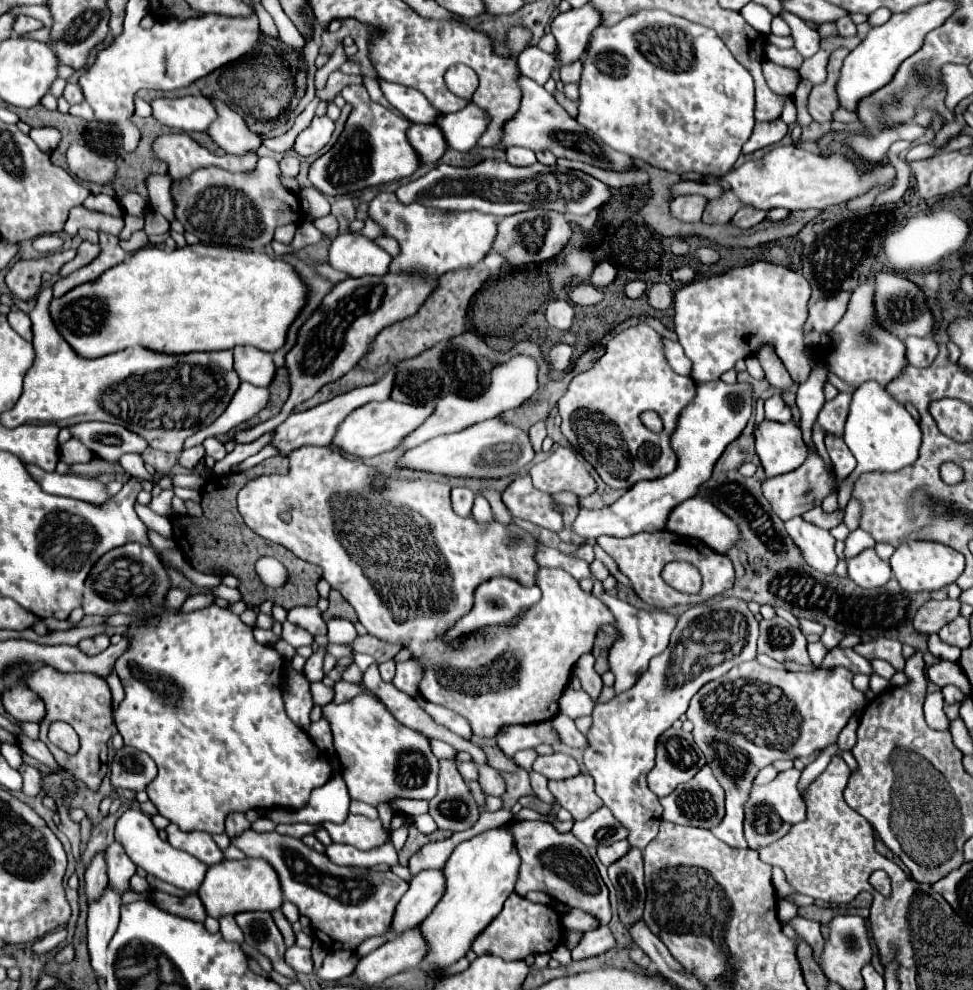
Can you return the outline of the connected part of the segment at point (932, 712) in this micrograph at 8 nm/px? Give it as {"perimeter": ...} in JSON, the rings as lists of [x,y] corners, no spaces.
{"perimeter":[[[941,691],[927,693],[927,697],[925,697],[925,719],[933,729],[947,729],[949,727],[949,719],[943,713]]]}

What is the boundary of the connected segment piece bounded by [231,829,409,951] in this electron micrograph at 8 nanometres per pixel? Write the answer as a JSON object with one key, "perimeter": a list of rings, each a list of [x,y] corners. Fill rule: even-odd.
{"perimeter":[[[249,829],[243,837],[231,839],[231,843],[247,857],[265,859],[275,867],[283,897],[297,905],[299,915],[305,915],[311,921],[315,937],[327,951],[355,951],[365,939],[387,933],[395,905],[409,887],[407,881],[395,877],[391,871],[381,873],[367,867],[339,867],[331,863],[325,853],[309,849],[301,839],[279,835],[275,831],[255,833]],[[387,875],[389,879],[385,879]]]}

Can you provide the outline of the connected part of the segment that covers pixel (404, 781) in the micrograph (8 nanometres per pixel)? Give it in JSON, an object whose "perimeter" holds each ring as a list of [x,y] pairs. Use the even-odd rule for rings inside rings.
{"perimeter":[[[359,683],[359,687],[363,689],[363,693],[349,699],[347,703],[323,707],[323,715],[327,717],[331,731],[333,731],[335,751],[339,755],[341,771],[343,771],[345,783],[349,787],[351,799],[359,799],[359,801],[377,805],[381,801],[389,803],[391,799],[397,799],[397,797],[405,797],[405,799],[431,799],[431,797],[435,797],[435,793],[439,789],[439,761],[431,753],[429,737],[423,735],[421,731],[415,731],[415,729],[401,725],[387,711],[387,707],[375,695],[371,695],[369,689],[365,689],[363,683]]]}

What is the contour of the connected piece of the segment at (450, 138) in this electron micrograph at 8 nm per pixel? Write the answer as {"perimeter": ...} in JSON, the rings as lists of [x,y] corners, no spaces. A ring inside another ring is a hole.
{"perimeter":[[[467,105],[463,111],[439,115],[435,125],[441,129],[449,149],[467,153],[477,145],[477,139],[485,131],[489,123],[487,113],[477,109],[475,105]]]}

